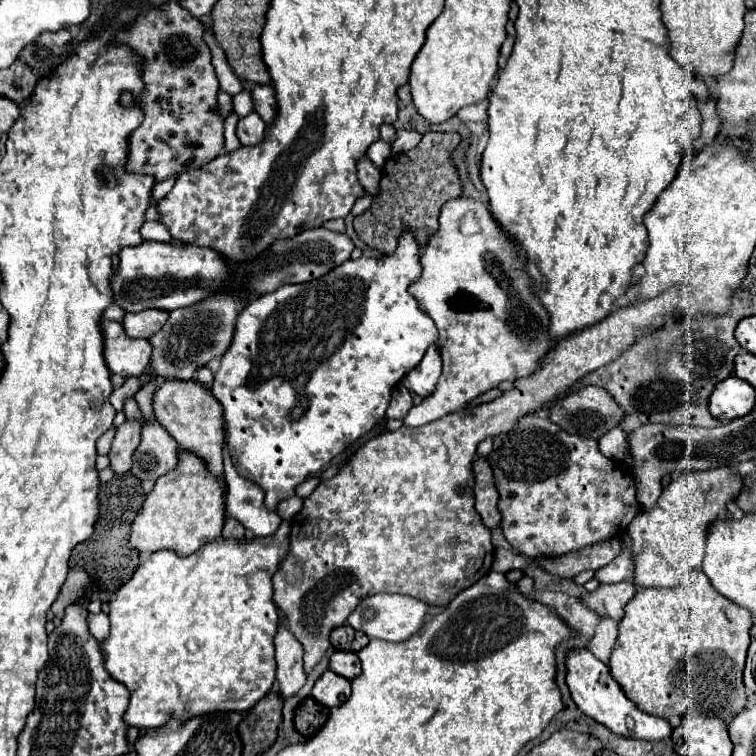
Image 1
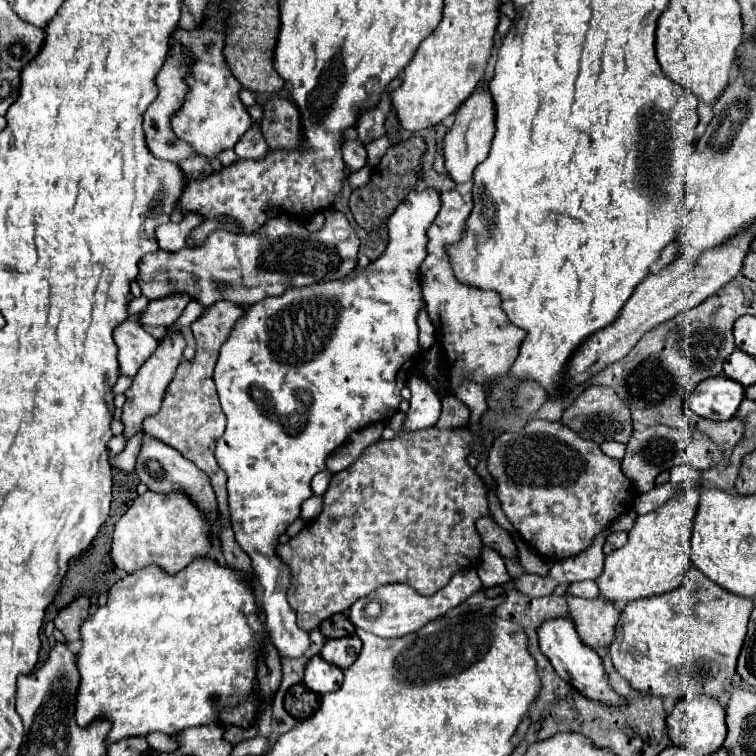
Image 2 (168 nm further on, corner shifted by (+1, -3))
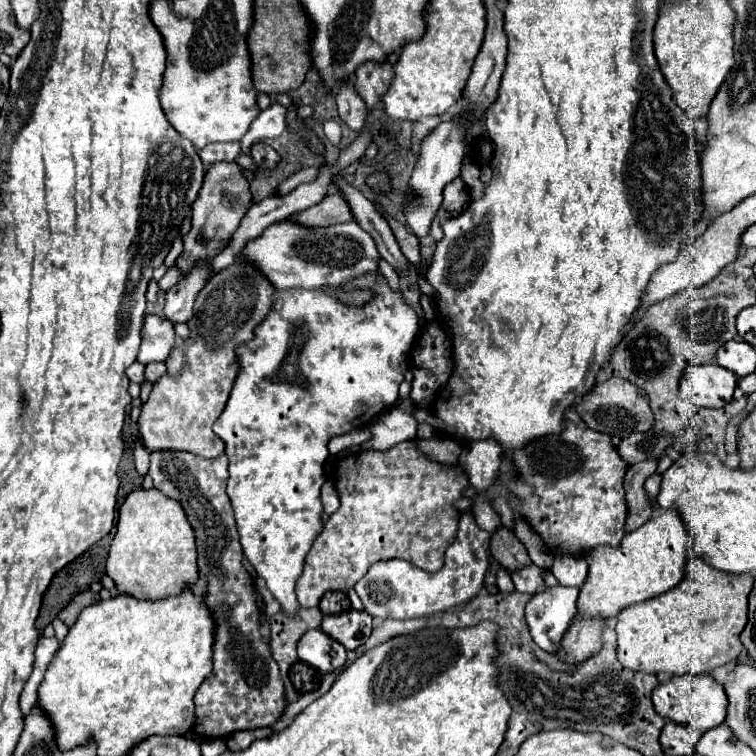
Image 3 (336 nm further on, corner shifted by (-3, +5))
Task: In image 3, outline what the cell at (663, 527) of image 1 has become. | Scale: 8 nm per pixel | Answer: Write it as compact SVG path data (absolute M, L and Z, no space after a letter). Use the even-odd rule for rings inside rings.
M662 511L636 531L628 533L620 549L600 545L588 551L584 557L588 563L588 577L580 587L576 601L578 615L600 619L616 617L622 609L672 589L684 577L686 553L690 547L692 539L688 539L688 531L680 515L676 515L676 511Z

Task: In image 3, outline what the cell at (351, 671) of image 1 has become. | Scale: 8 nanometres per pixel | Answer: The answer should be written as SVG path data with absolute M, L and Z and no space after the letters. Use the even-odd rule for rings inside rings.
M348 609L336 615L324 615L320 629L342 643L348 651L354 651L370 637L372 617L366 611Z

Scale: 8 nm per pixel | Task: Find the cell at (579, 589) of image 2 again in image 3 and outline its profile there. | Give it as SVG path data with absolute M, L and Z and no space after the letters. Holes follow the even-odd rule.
M556 555L552 563L552 573L556 575L560 585L566 587L580 587L586 581L586 561L584 557L572 557L572 555Z

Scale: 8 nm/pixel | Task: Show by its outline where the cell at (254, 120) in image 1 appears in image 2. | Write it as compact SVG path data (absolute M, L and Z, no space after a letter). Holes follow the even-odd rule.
M252 123L252 127L236 143L234 151L240 159L262 159L268 153L268 145L266 145L266 139L262 137L258 123Z

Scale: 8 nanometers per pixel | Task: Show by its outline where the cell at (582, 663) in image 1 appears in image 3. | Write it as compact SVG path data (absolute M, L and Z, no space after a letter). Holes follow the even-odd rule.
M554 585L534 593L526 605L526 623L538 647L558 653L560 639L576 615L578 587Z

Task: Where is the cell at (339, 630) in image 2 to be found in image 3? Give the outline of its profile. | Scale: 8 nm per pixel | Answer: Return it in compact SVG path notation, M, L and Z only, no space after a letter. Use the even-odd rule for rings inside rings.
M330 591L326 593L322 599L320 599L320 611L324 615L332 615L332 613L340 613L340 611L348 611L352 605L350 605L350 599L346 593L340 593L340 591Z

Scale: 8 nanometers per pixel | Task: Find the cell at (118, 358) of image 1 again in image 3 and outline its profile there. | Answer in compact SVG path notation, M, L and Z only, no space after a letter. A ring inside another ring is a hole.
M146 315L144 327L142 327L142 345L140 345L138 361L144 365L152 361L166 361L174 343L176 343L174 325L166 317Z

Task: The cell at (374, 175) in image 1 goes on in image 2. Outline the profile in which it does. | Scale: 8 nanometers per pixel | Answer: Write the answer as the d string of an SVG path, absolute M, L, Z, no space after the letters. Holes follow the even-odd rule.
M352 139L344 141L344 163L350 171L360 171L366 165L366 159L368 153L360 141L352 141Z

